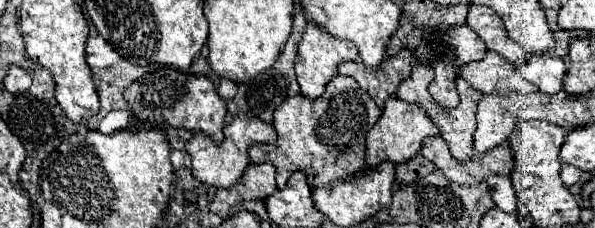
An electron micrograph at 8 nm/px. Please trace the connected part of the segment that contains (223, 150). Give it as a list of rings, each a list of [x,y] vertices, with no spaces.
[[[237,116],[229,126],[225,126],[225,140],[221,144],[213,144],[209,138],[205,138],[205,134],[199,132],[199,134],[193,134],[193,138],[187,142],[185,150],[193,158],[193,176],[199,182],[203,182],[207,186],[215,186],[215,188],[231,188],[243,178],[243,172],[249,166],[249,158],[247,158],[249,146],[253,142],[273,144],[275,138],[277,136],[275,136],[273,126],[269,126],[257,118]]]

